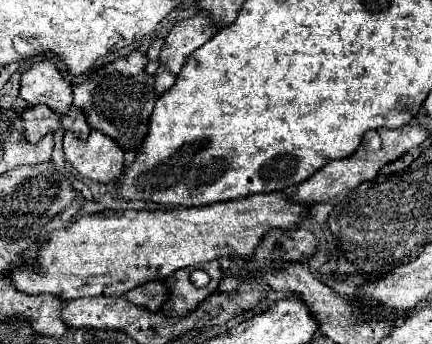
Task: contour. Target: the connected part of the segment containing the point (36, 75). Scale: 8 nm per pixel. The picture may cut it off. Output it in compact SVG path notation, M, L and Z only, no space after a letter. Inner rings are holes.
M42 60L22 74L20 96L28 104L46 104L54 112L66 114L72 104L72 84L60 74L54 62Z

